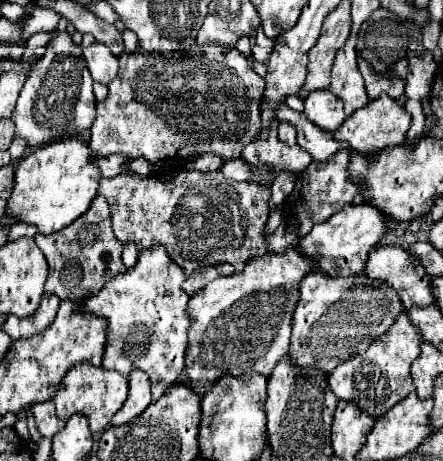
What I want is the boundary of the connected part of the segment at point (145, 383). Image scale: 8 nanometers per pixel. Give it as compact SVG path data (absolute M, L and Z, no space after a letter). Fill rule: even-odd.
M133 370L129 376L129 396L121 410L113 416L113 426L121 426L135 416L139 416L147 406L151 404L151 392L149 392L149 376L141 370Z

